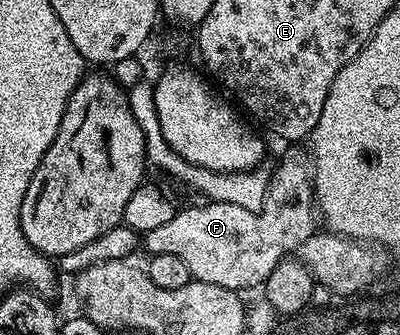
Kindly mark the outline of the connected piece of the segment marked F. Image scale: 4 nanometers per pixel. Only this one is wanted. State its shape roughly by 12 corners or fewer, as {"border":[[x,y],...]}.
{"border":[[289,146],[271,203],[200,202],[144,233],[193,280],[264,285],[319,230],[308,151]]}

